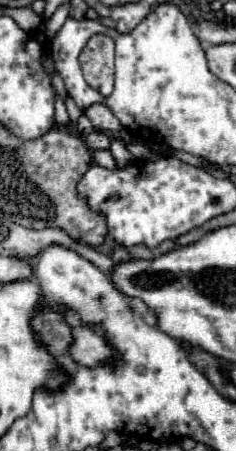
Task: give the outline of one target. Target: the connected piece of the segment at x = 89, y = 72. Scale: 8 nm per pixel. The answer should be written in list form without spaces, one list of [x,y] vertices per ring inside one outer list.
[[[94,35],[80,53],[80,65],[88,85],[104,97],[114,87],[114,41],[106,35]]]

